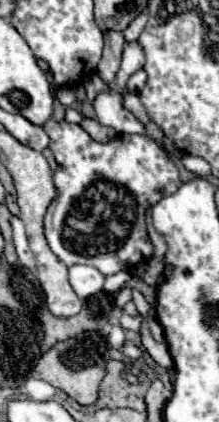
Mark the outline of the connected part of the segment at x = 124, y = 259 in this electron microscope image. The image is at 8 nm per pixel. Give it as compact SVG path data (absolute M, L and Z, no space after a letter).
M49 120L45 126L51 138L49 148L57 160L55 186L57 198L51 202L45 216L45 236L59 260L67 266L89 264L101 274L117 274L129 266L135 266L153 256L153 244L145 228L145 210L157 203L163 196L175 193L181 180L177 166L171 162L167 152L147 136L139 134L119 134L109 142L95 142L79 124Z

